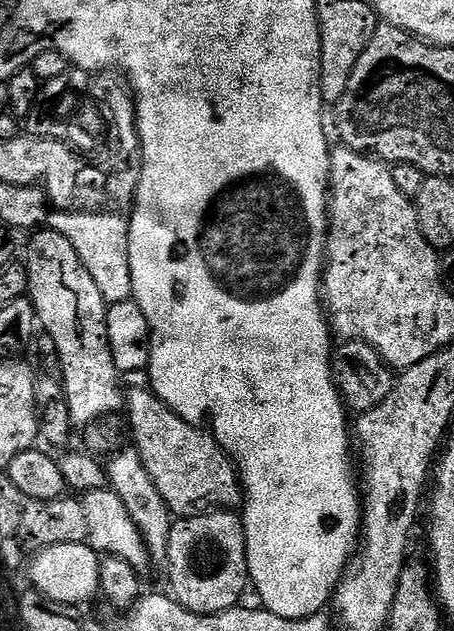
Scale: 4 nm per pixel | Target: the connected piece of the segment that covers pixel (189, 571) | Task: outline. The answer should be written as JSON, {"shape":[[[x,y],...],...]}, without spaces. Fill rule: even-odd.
{"shape":[[[213,509],[203,515],[190,515],[175,520],[170,529],[168,541],[168,583],[170,594],[176,602],[182,604],[199,615],[222,613],[226,609],[237,606],[244,595],[244,590],[249,590],[248,577],[248,550],[244,525],[239,514],[228,509]]]}

